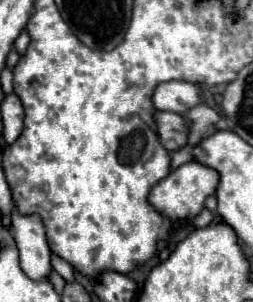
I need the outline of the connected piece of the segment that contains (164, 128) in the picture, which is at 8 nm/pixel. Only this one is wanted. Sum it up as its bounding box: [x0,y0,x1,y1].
[152,110,188,152]

